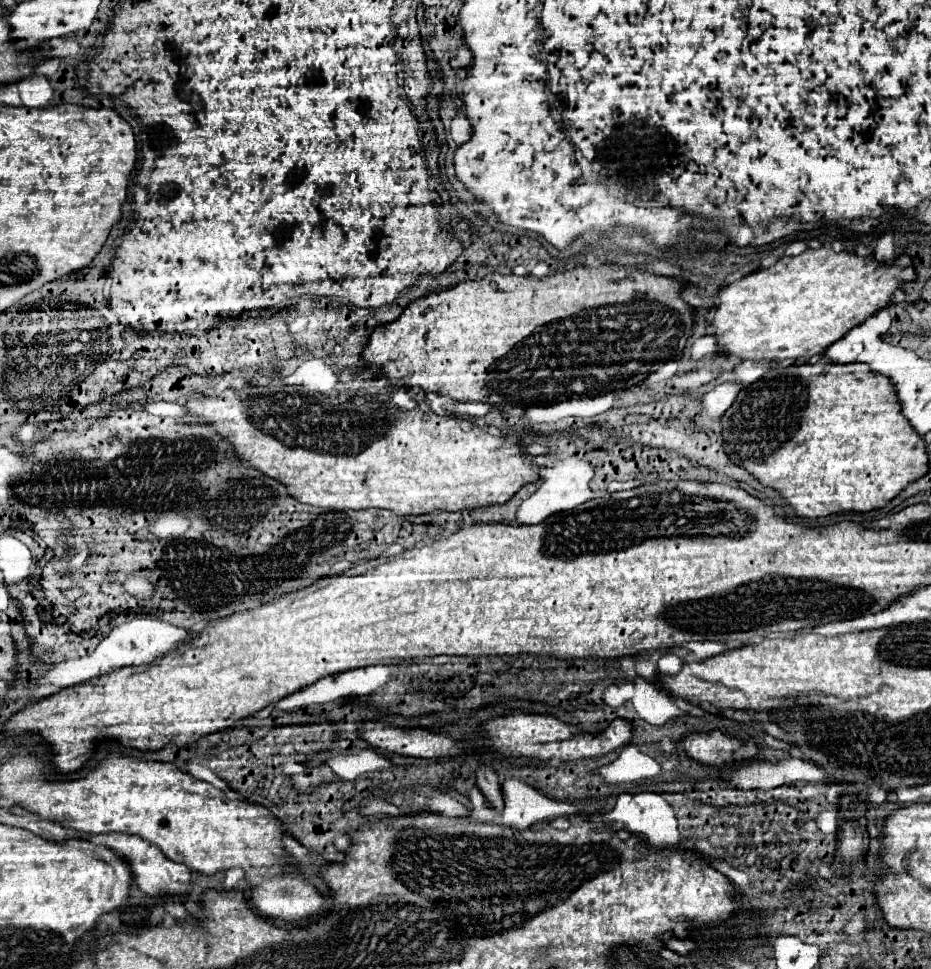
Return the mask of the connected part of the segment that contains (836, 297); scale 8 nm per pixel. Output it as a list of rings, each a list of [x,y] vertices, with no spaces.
[[[832,248],[806,250],[798,256],[784,256],[772,268],[756,270],[730,286],[720,288],[720,304],[714,306],[714,316],[710,318],[710,334],[716,338],[724,356],[736,356],[740,360],[810,360],[824,354],[824,350],[840,340],[850,328],[862,324],[878,308],[890,304],[894,290],[900,282],[914,280],[914,266],[908,256],[900,256],[896,264],[884,266],[876,260],[866,262],[850,252],[834,252]]]

